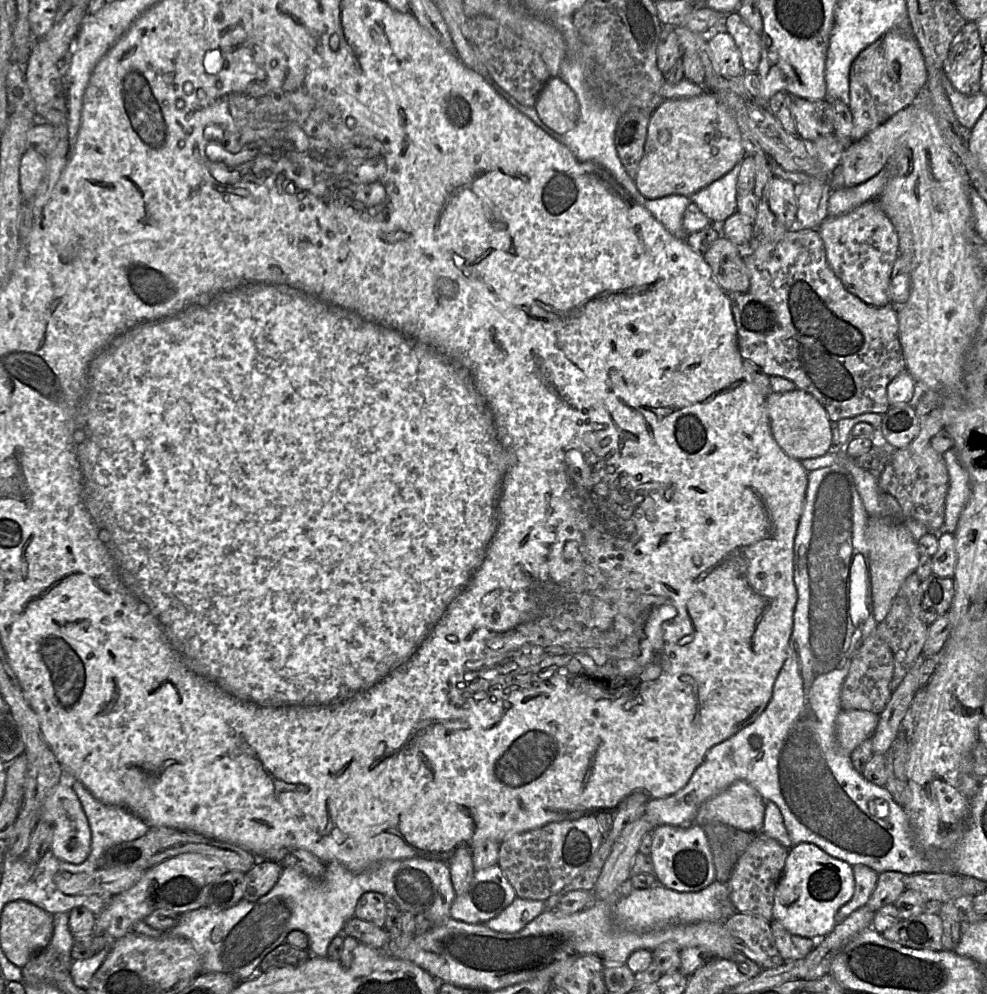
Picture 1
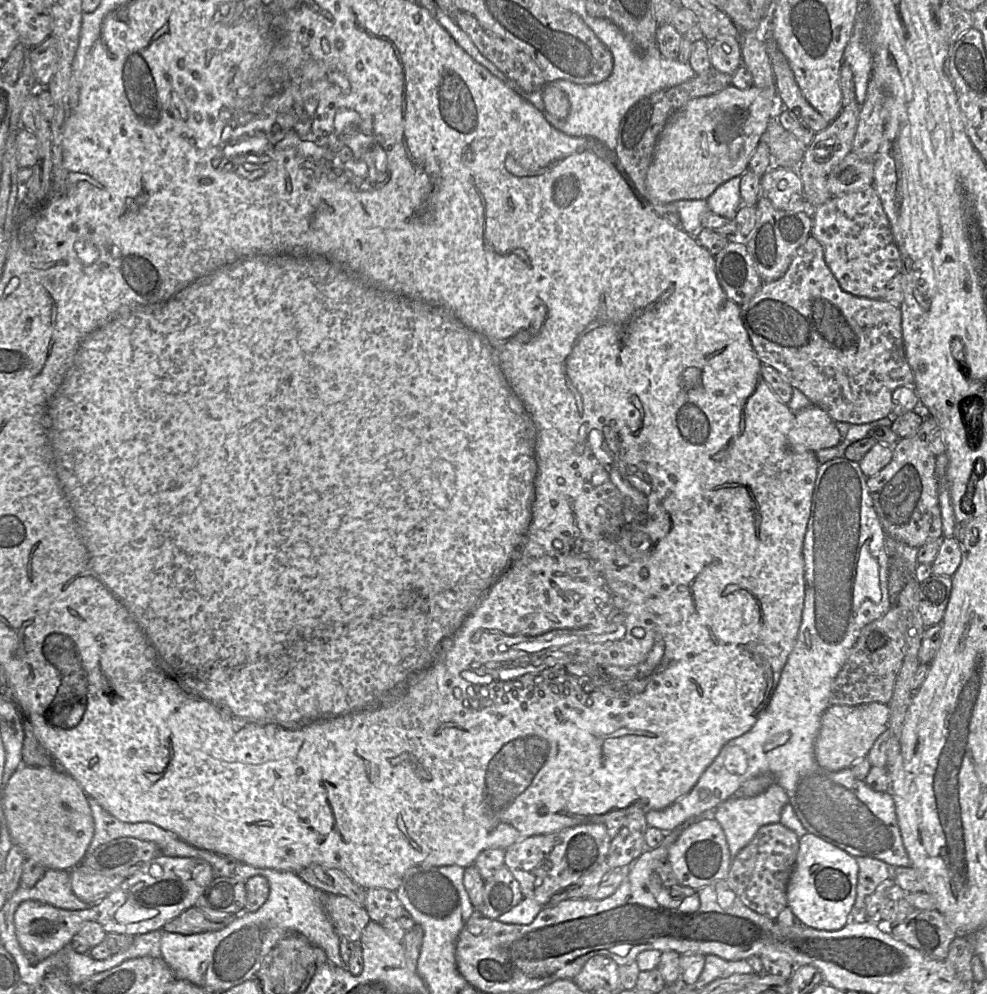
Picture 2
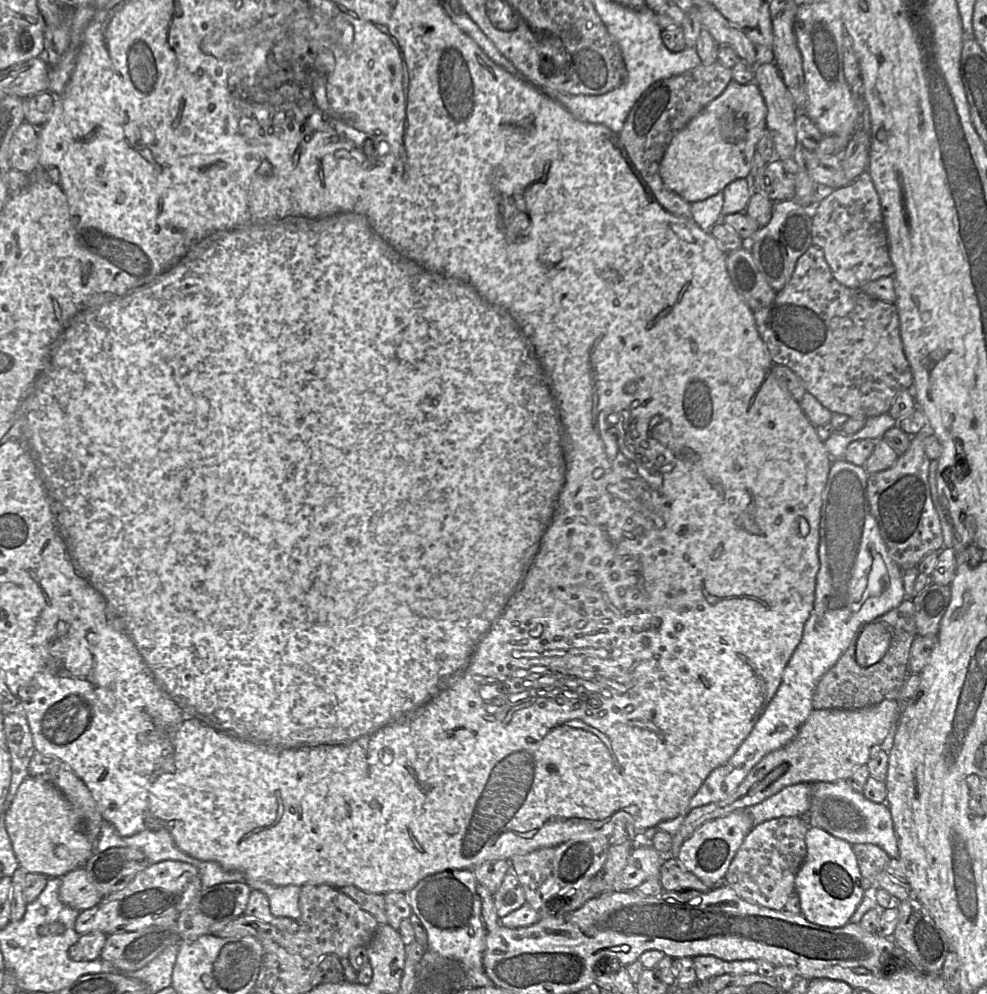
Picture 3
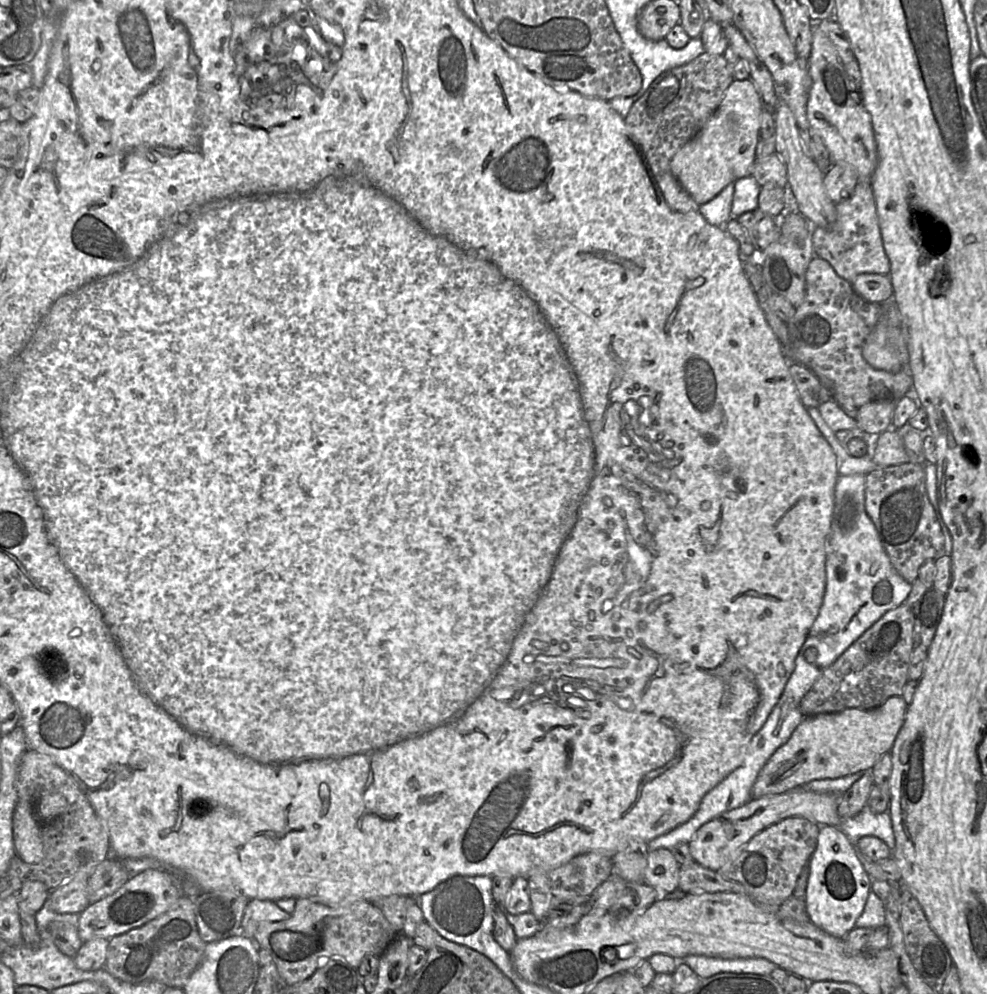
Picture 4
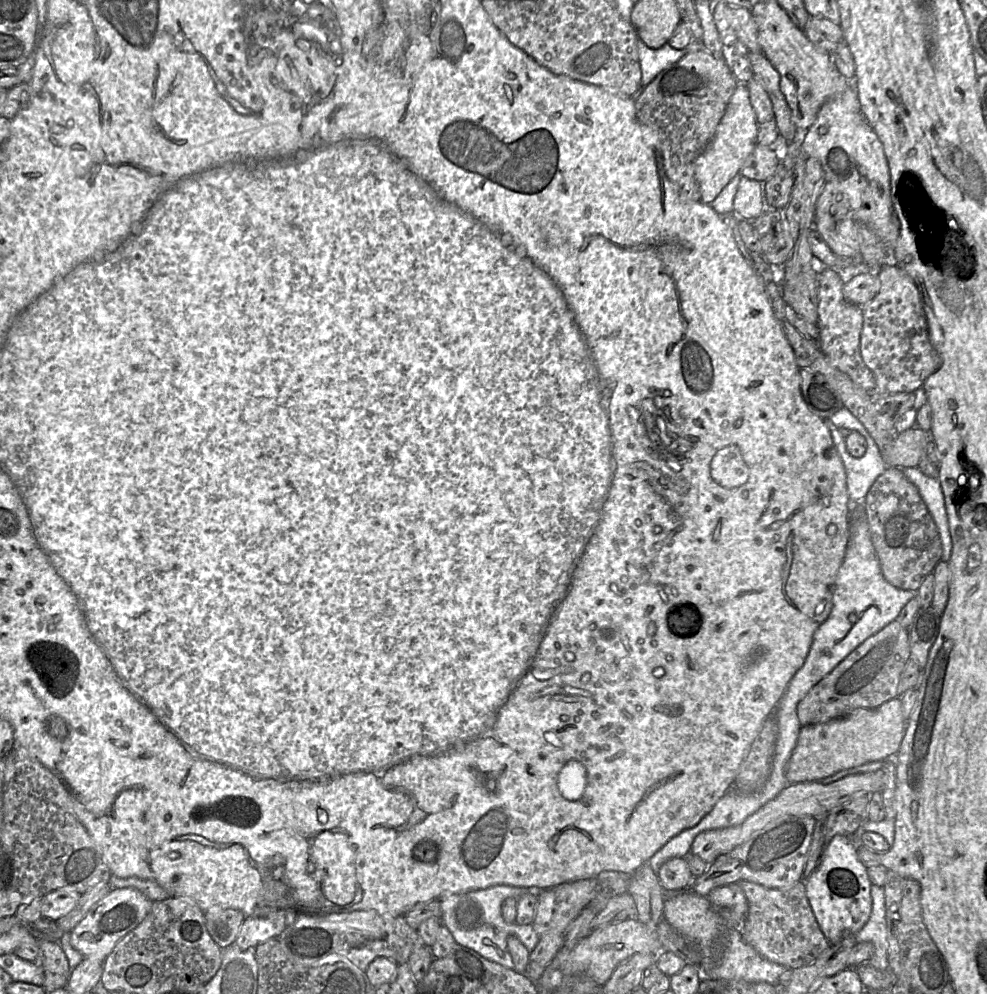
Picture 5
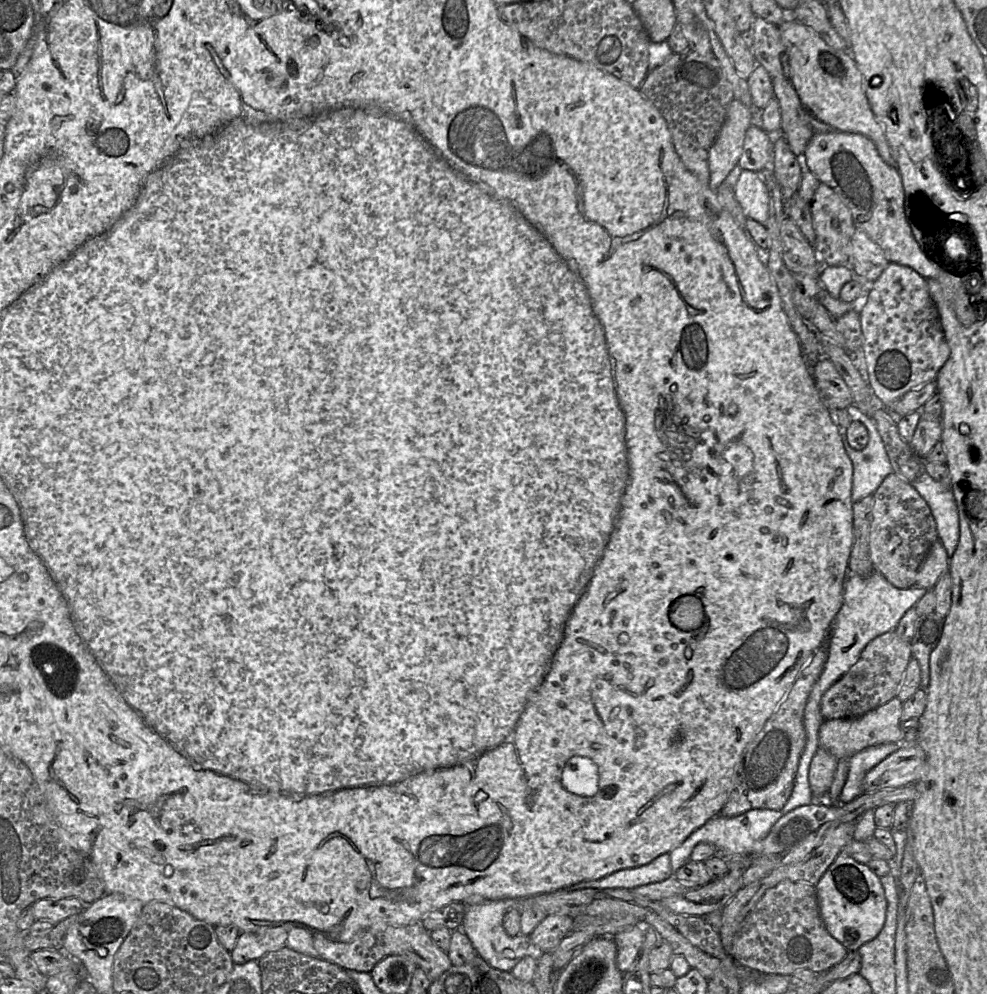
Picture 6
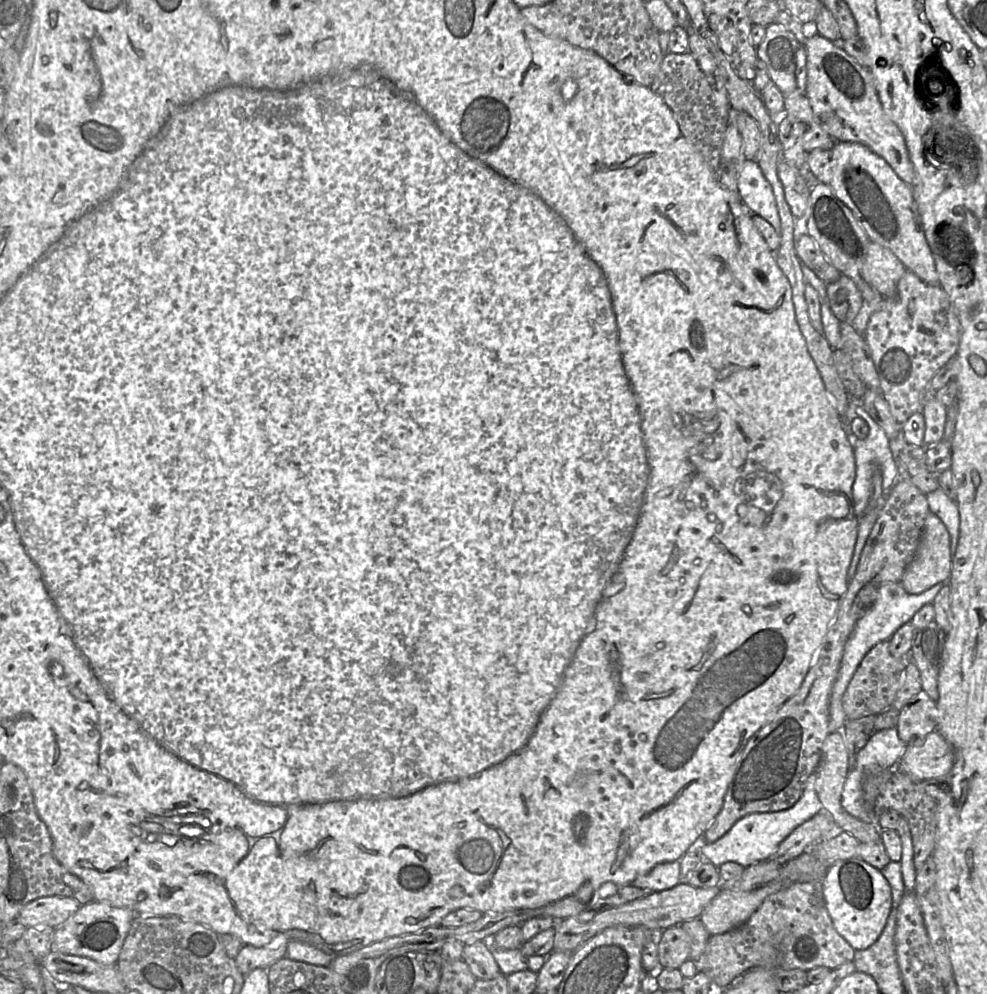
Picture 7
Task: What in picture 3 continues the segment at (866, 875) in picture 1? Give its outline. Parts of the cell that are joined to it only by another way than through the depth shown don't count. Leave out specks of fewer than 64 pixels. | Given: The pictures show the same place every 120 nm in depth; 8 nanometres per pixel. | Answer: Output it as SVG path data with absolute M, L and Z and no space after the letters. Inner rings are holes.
M873 844L854 845L853 851L861 872L864 891L872 887L877 889L877 875L886 870L891 858L883 849Z

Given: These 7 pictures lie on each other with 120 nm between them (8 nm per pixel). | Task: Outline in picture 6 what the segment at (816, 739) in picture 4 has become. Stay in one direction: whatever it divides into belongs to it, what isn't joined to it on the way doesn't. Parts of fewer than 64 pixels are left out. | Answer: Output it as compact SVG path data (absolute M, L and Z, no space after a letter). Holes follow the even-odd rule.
M894 697L887 703L856 718L826 720L819 728L819 747L825 749L836 759L850 758L868 747L885 743L902 743L900 717L902 705Z

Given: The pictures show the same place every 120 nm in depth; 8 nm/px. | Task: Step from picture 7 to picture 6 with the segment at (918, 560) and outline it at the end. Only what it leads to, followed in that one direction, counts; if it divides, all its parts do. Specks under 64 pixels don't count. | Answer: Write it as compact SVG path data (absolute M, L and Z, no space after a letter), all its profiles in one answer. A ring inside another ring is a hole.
M940 540L931 547L922 567L920 568L916 583L913 587L933 590L935 584L945 573L949 573L950 559Z

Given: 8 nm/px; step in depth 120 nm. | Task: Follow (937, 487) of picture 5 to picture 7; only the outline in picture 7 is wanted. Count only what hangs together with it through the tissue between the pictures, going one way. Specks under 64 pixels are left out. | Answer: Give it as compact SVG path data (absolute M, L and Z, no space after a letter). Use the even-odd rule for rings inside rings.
M940 488L925 496L930 512L943 522L949 533L950 554L953 557L959 539L960 515L958 506Z

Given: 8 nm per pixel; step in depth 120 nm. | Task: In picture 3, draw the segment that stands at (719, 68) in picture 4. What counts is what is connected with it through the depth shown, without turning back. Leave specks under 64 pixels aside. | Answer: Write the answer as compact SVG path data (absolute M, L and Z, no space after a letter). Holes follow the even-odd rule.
M718 60L713 64L699 64L681 74L661 79L646 89L632 106L625 119L623 129L618 134L619 143L624 149L632 166L650 188L657 202L675 216L692 218L690 203L668 189L659 174L660 162L673 137L694 119L711 101L720 96L732 80L732 69L725 67Z

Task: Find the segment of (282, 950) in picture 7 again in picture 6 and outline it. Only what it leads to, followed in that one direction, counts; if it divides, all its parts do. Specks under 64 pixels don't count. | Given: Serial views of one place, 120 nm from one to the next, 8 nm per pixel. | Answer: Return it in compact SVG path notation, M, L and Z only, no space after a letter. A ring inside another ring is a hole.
M270 927L263 932L242 932L230 952L234 964L259 960L264 955L286 946L288 932L284 927Z

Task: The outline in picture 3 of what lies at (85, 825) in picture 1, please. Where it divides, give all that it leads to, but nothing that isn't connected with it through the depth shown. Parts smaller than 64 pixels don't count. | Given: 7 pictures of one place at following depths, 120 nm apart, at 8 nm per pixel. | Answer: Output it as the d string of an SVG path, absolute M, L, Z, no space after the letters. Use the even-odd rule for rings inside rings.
M28 776L19 786L6 811L5 824L20 867L27 872L63 877L84 867L94 853L94 844L73 804L52 783Z

